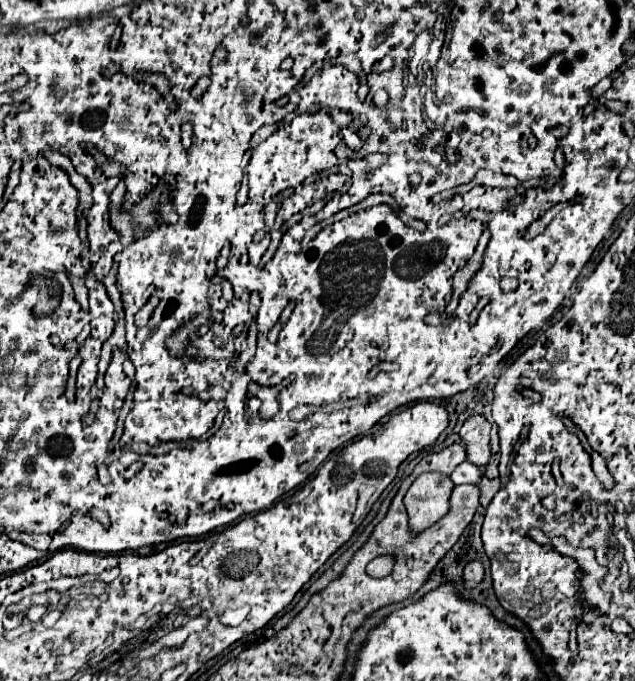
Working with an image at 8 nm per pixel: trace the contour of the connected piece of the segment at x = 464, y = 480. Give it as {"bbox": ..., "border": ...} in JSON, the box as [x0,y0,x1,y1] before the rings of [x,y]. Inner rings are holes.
{"bbox":[451,462,481,484],"border":[[[461,462],[455,472],[451,474],[451,480],[455,484],[477,484],[481,478],[481,472],[477,466],[473,466],[471,462]]]}

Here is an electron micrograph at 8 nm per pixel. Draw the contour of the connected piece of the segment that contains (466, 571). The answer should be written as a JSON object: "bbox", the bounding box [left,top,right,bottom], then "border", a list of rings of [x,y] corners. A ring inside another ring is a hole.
{"bbox":[463,560,483,590],"border":[[[473,560],[473,562],[469,562],[465,568],[463,568],[463,584],[465,584],[465,588],[469,588],[469,590],[473,590],[475,586],[479,586],[479,582],[483,580],[483,564],[481,562],[477,562],[477,560]]]}

